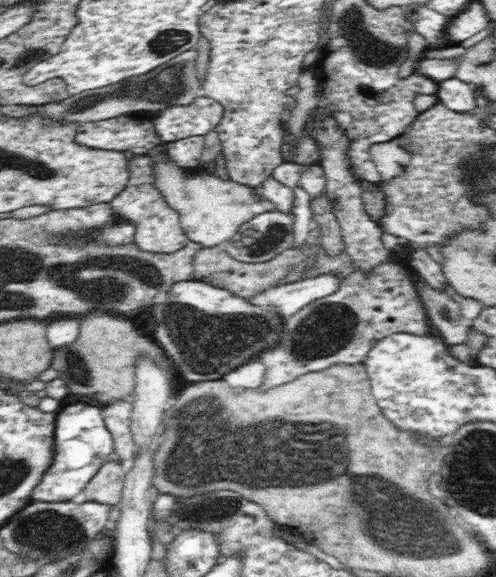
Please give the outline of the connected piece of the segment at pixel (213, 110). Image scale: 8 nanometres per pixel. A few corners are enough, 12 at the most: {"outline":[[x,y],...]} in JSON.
{"outline":[[202,94],[190,106],[156,112],[152,126],[168,144],[210,134],[222,104]]}

